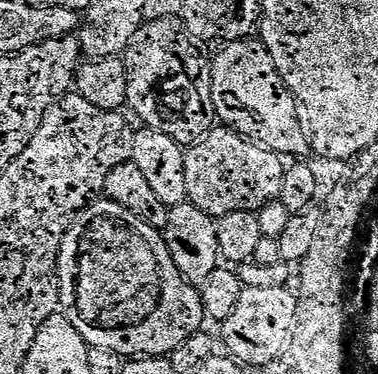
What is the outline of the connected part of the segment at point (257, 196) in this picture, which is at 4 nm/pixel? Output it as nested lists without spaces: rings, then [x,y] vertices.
[[[217,127],[188,157],[191,203],[208,216],[219,218],[235,212],[259,213],[281,195],[286,164],[269,148],[253,144],[232,129]]]

